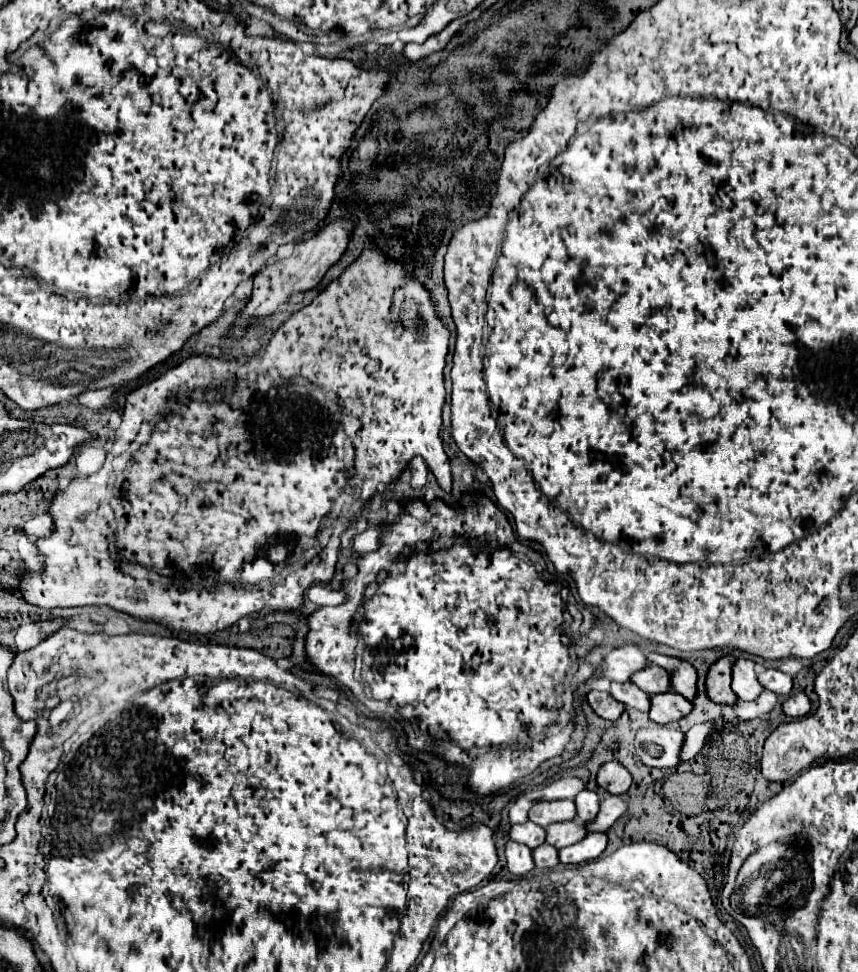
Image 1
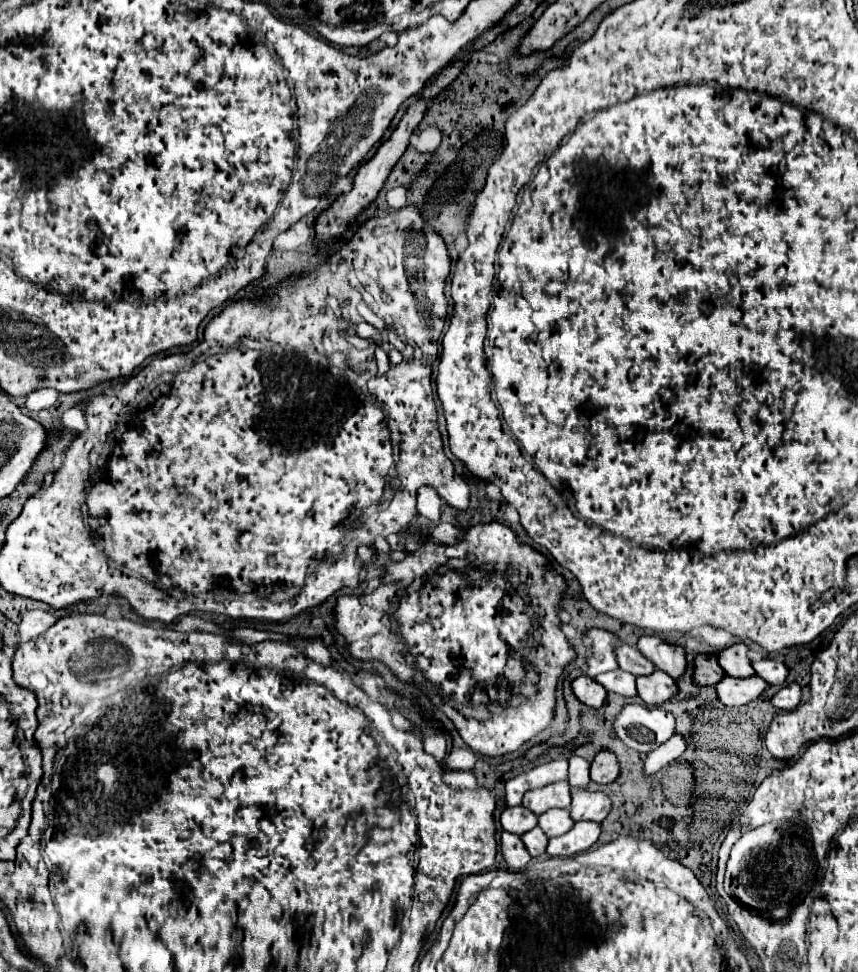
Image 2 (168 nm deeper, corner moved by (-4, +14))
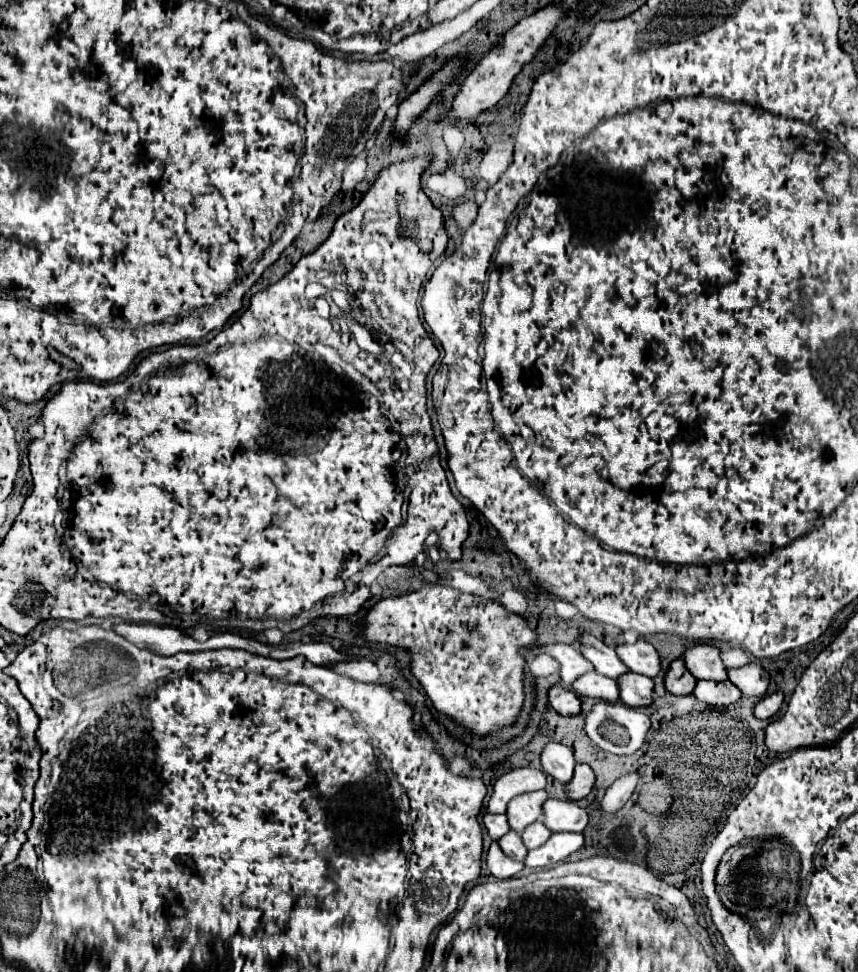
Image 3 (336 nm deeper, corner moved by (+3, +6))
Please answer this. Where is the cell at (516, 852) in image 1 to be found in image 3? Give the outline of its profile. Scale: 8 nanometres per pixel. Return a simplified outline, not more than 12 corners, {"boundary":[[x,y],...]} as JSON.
{"boundary":[[492,841],[486,867],[496,879],[510,879],[524,869]]}

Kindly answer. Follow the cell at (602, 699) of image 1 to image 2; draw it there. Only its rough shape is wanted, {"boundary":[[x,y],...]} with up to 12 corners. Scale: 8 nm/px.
{"boundary":[[591,677],[571,683],[579,703],[601,707],[607,691]]}

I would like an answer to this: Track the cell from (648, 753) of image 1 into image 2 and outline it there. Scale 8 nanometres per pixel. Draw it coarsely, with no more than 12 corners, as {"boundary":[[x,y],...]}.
{"boundary":[[623,705],[615,735],[649,753],[673,735],[659,705]]}

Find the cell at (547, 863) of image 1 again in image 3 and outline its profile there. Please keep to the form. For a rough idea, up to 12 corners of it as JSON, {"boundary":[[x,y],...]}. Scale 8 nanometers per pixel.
{"boundary":[[514,831],[498,839],[510,859],[524,861],[528,849]]}

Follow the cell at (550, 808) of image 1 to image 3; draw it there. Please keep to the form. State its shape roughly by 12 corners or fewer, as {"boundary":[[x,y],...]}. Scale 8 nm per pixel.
{"boundary":[[546,791],[522,793],[508,803],[512,831],[542,817]]}

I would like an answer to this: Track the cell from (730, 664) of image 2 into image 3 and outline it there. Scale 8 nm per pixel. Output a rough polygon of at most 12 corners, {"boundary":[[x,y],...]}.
{"boundary":[[696,645],[684,653],[698,679],[726,681],[720,649]]}

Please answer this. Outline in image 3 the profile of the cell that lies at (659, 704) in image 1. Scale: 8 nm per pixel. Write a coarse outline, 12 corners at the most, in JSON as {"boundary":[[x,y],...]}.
{"boundary":[[626,673],[620,699],[630,707],[652,705],[654,681]]}

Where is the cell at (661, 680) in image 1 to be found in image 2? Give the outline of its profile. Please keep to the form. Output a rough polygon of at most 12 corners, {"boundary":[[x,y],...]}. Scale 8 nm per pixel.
{"boundary":[[617,645],[615,657],[623,671],[649,675],[653,663],[635,647]]}

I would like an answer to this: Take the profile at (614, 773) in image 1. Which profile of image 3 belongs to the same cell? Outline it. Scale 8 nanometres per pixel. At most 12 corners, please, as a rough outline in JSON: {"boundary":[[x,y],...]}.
{"boundary":[[576,765],[566,785],[570,799],[584,799],[594,789],[590,765]]}

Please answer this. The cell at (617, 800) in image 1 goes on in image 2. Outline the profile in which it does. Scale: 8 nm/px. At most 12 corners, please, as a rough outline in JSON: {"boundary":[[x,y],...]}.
{"boundary":[[571,789],[573,821],[603,821],[611,801],[601,791]]}

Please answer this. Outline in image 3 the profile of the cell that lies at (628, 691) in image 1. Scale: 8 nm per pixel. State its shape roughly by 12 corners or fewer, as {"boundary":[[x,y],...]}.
{"boundary":[[596,671],[578,677],[582,697],[620,701],[618,681]]}

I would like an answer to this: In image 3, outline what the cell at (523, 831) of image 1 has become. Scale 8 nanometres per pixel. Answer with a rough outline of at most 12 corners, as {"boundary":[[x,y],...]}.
{"boundary":[[484,815],[488,835],[498,841],[510,831],[506,815]]}

